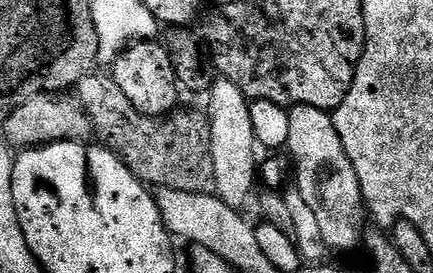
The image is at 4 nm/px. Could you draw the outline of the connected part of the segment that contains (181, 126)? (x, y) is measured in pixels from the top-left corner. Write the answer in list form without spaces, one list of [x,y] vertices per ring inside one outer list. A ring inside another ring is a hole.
[[[90,75],[83,78],[75,87],[75,97],[88,111],[100,144],[113,150],[117,158],[140,181],[144,181],[146,186],[156,187],[157,189],[174,189],[180,193],[208,193],[214,188],[211,131],[209,130],[209,118],[204,112],[181,113],[182,111],[174,111],[164,119],[148,117],[139,111],[135,111],[135,107],[131,107],[127,95],[123,95],[119,83],[115,83],[112,76],[97,76]]]

